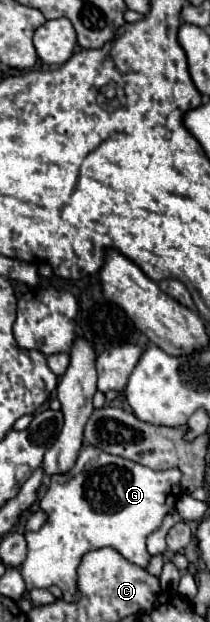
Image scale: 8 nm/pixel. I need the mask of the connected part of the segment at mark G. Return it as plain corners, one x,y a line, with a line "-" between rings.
85,445
77,465
65,477
51,477
51,485
39,503
49,515
47,523
37,533
25,533
29,551
21,565
21,575
27,589
57,585
63,591
63,599
75,603
79,597
77,567
85,553
101,547
113,547
129,563
147,567
151,555
145,549
145,539
161,527
163,517
175,507
181,495
179,481
179,469
153,471

